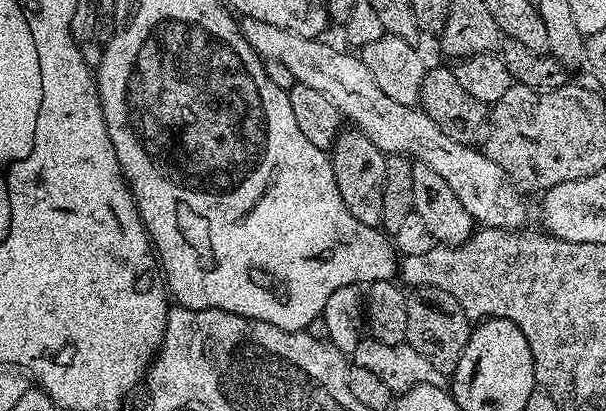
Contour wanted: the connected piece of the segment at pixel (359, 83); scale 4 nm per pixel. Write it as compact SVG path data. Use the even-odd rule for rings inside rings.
M242 17L240 28L246 42L258 52L263 62L285 63L297 84L312 87L312 91L320 91L320 95L332 99L343 118L358 132L368 135L379 151L387 155L403 154L432 167L448 183L468 215L479 226L511 231L525 226L522 224L526 221L527 198L511 184L502 168L481 148L474 149L473 144L465 145L456 139L448 139L448 135L444 135L444 131L440 131L438 124L421 108L396 103L396 99L384 95L361 56L345 48L337 49L326 39L305 37L284 31L284 27L272 27L272 23L264 23L264 19Z

